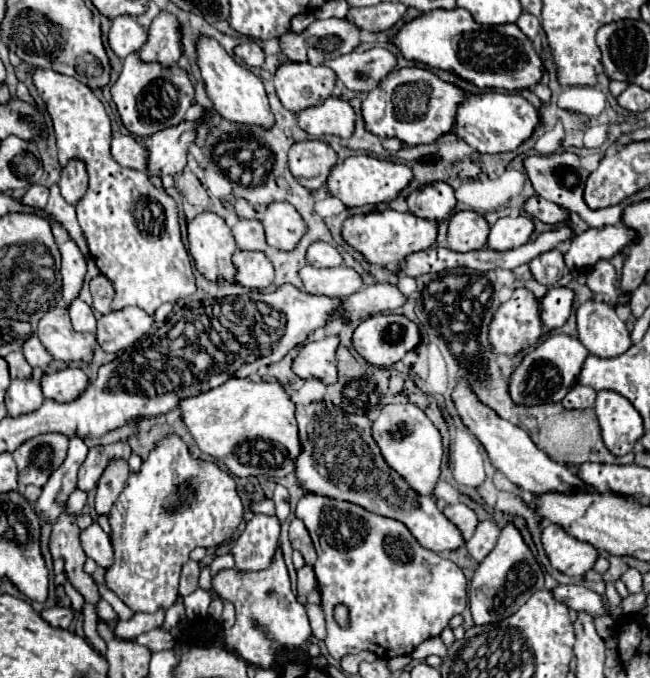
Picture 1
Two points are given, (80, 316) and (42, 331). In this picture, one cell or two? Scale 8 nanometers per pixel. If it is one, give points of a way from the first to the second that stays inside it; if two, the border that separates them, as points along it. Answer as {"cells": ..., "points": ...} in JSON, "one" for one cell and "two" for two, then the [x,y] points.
{"cells":"two","points":[[68,309],[73,328],[77,332],[96,335]]}

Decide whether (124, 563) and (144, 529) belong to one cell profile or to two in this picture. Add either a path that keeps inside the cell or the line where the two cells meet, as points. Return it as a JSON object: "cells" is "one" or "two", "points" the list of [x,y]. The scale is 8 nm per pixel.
{"cells":"one","points":[[133,546]]}

